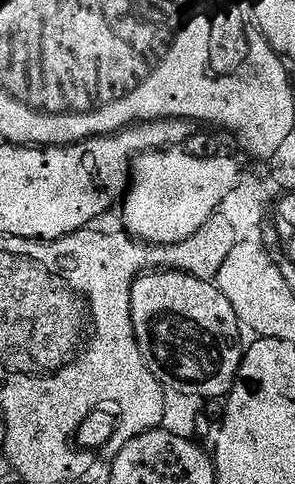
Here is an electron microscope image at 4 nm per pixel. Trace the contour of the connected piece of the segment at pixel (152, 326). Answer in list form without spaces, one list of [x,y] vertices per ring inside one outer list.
[[[161,271],[159,273],[145,273],[138,275],[132,283],[132,292],[130,293],[130,309],[132,310],[132,325],[134,327],[134,337],[138,341],[138,349],[142,353],[142,361],[146,361],[146,369],[156,375],[156,380],[169,392],[177,395],[192,395],[201,401],[211,401],[214,399],[224,399],[231,391],[236,374],[240,368],[240,362],[244,360],[245,348],[240,347],[240,334],[242,328],[240,319],[234,313],[234,305],[226,301],[226,297],[215,282],[207,279],[196,279],[193,275],[184,275],[181,271]]]

